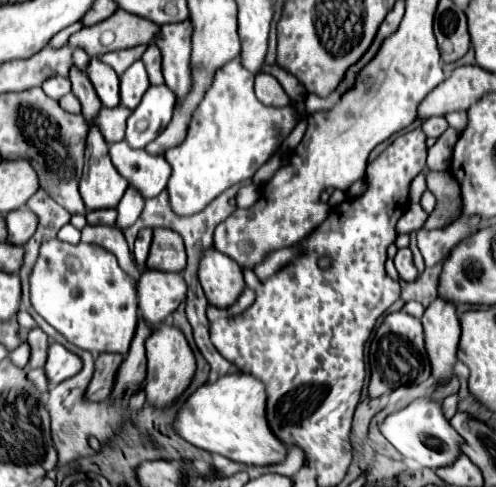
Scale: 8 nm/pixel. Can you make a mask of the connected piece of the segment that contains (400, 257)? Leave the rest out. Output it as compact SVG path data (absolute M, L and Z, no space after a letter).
M401 248L397 252L397 256L395 256L395 268L397 268L401 280L413 282L419 276L419 272L417 272L417 268L413 264L413 252L409 248Z

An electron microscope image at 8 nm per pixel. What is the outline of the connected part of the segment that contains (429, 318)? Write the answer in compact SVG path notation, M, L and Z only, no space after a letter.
M435 298L427 306L421 322L431 370L439 382L445 382L453 376L453 364L457 360L457 344L461 334L457 308L445 298Z

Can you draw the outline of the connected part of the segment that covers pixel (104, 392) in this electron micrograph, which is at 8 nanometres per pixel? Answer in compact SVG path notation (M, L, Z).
M109 352L99 354L95 358L95 372L85 392L85 398L89 402L101 402L109 398L121 362L123 362L121 354L109 354Z

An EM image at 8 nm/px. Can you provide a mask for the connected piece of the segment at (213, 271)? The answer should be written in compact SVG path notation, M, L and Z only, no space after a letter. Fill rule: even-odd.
M207 248L203 252L199 260L199 282L209 304L217 308L231 306L245 288L239 264L217 248Z

